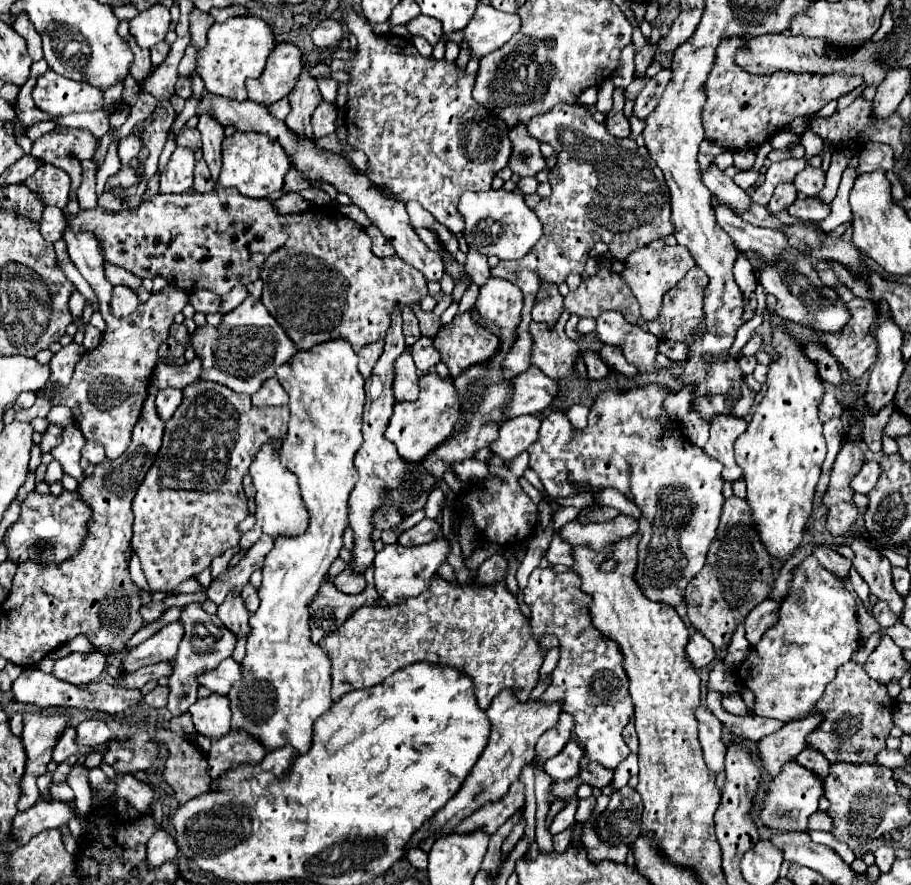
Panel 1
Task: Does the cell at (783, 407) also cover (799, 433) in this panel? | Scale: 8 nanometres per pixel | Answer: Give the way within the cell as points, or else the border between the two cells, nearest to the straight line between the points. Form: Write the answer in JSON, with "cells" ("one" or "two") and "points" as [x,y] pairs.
{"cells":"one","points":[[785,421]]}

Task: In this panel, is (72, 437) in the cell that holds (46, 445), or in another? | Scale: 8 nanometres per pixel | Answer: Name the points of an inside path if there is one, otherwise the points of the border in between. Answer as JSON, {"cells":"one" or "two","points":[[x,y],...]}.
{"cells":"two","points":[[50,453],[55,447],[57,447],[57,445],[61,444],[64,428]]}

